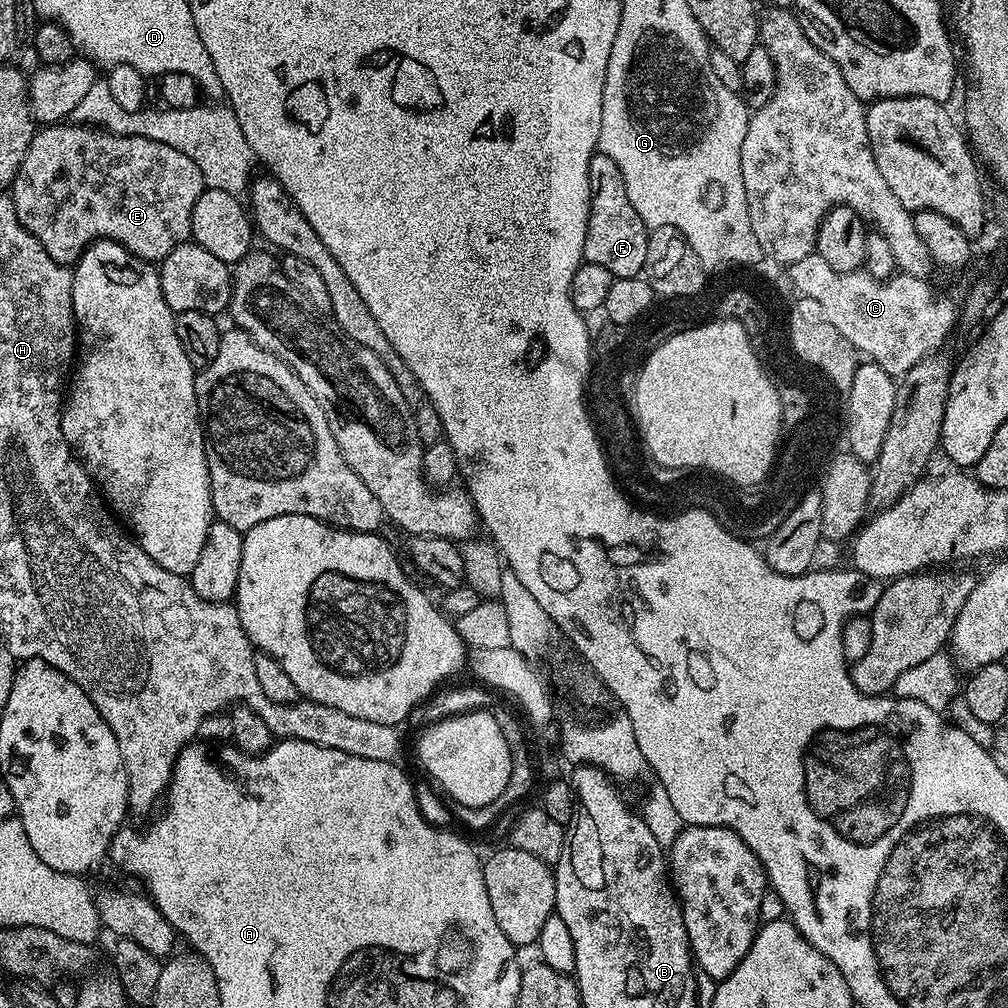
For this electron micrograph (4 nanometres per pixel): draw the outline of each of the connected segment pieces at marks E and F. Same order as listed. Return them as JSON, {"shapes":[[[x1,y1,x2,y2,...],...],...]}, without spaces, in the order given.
{"shapes":[[[61,122,41,127,32,137,30,150,26,150,26,158,22,158,22,166,12,180,10,195,14,202,14,210,18,214,18,222,22,222,22,226,26,230,30,230,30,234,34,234,34,238,38,238,38,242,42,242,42,246,54,258,54,262,72,266,96,240,117,240,123,248,138,258,153,262,164,260,166,254,170,254,170,250,174,250,179,244,185,243,191,237,194,202,198,202,204,189,202,173,194,162,181,151,174,150,173,147,163,142,151,141,150,138,146,137,116,136,105,128,86,123]],[[595,151,590,158,590,214,588,215,588,233,584,243,583,263,603,266,610,270,614,278,630,278,643,273,646,266,646,246,650,229,638,218,638,210,630,206,630,197,626,194,626,182,622,182,622,170,618,170,618,162,602,151]]]}

